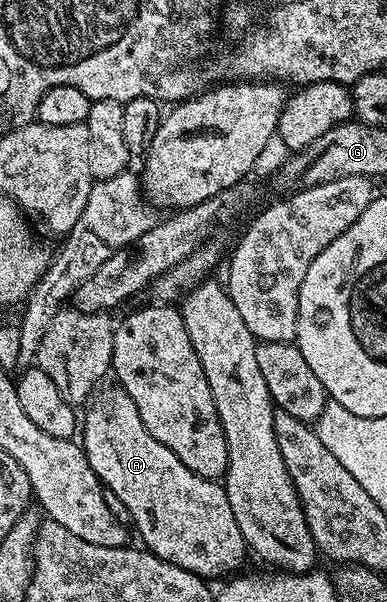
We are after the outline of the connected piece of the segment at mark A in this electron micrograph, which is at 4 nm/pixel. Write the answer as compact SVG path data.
M112 383L109 389L97 388L84 410L82 444L86 459L90 467L94 467L94 475L98 475L101 486L107 492L118 495L122 503L126 503L126 511L130 511L132 516L131 524L134 529L136 525L144 540L141 541L143 548L163 561L174 563L205 579L227 578L235 574L235 569L244 561L246 546L223 484L190 471L190 467L186 467L186 463L182 463L182 459L178 459L178 455L174 455L170 447L162 447L162 443L158 443L158 439L154 439L154 435L146 431L146 423L142 423L142 415L138 415L134 399L130 399L130 395L119 384Z

